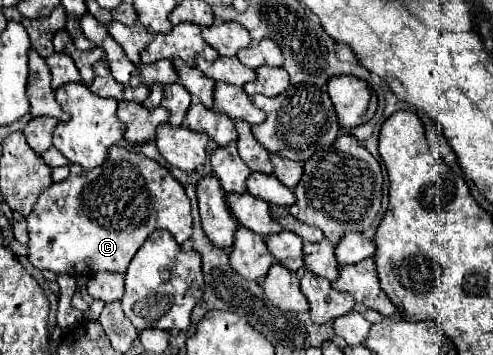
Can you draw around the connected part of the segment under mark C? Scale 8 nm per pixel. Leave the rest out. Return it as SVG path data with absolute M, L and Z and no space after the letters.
M113 145L111 149L109 149L109 159L101 165L101 167L95 167L93 171L85 171L81 165L71 165L71 175L65 179L65 181L61 181L61 183L53 183L49 189L45 189L41 195L39 195L39 199L37 199L37 203L33 205L33 211L31 211L31 215L27 217L27 225L29 225L29 261L31 261L31 265L33 267L37 267L37 269L47 269L47 271L53 271L55 275L63 275L63 273L69 273L69 275L73 275L73 277L89 277L91 273L97 273L97 271L109 271L109 273L121 273L121 275L125 275L125 271L127 271L127 267L129 267L129 263L131 263L131 259L135 257L135 253L139 251L139 247L145 243L145 239L155 231L155 229L165 229L165 231L169 231L173 237L175 237L175 241L179 243L179 245L183 245L189 237L191 237L191 207L189 207L189 197L185 195L185 189L183 189L183 185L165 169L165 167L161 167L159 163L155 163L155 161L151 161L149 157L145 157L145 155L141 155L141 153L133 153L133 151L129 151L129 149L125 149L125 147L119 147L119 145Z

